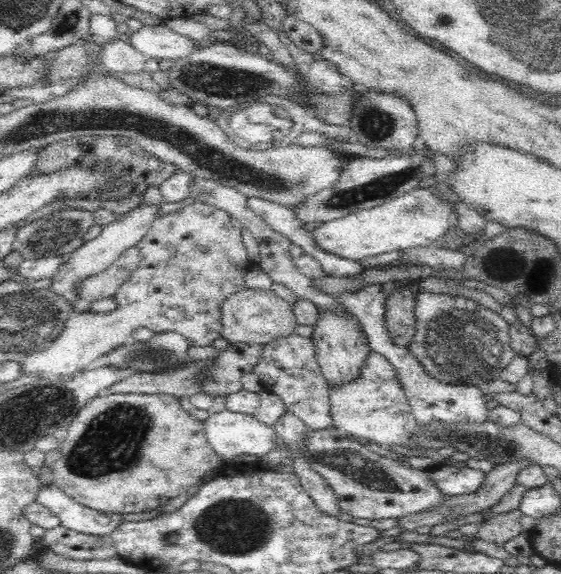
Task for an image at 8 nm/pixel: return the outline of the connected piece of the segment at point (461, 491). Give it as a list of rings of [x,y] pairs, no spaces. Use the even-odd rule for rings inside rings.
[[[441,462],[429,470],[432,480],[450,498],[475,494],[485,484],[486,472],[470,468],[456,468],[453,462]]]

